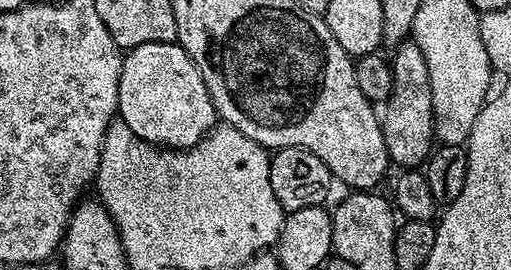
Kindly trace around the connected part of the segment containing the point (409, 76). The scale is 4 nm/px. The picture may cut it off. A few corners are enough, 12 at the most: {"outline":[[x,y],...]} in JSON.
{"outline":[[394,48],[381,111],[388,160],[415,169],[435,139],[429,65]]}

